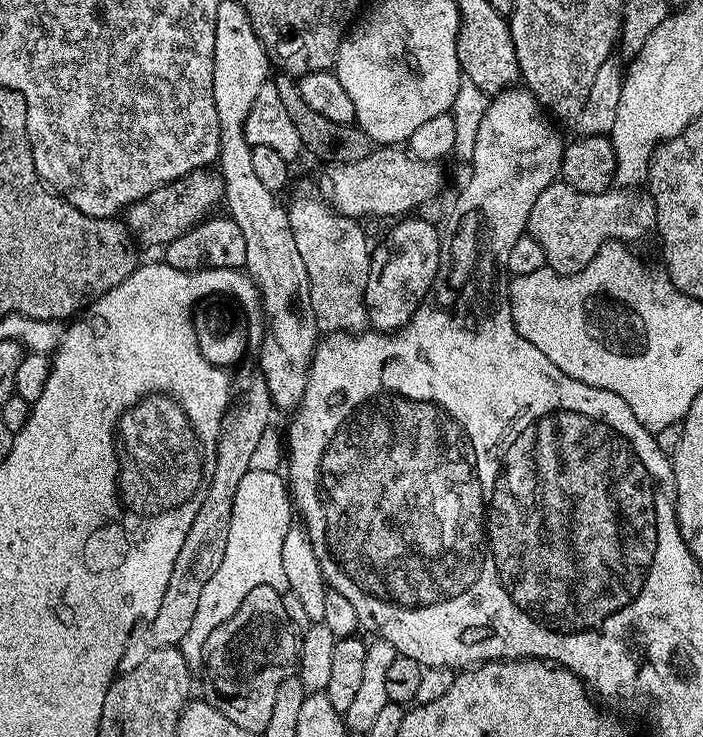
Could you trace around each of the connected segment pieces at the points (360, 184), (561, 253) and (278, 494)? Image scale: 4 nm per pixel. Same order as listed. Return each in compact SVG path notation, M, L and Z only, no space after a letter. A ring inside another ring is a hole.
M376 146L362 162L337 164L328 176L327 199L342 215L394 216L404 218L420 210L444 188L444 172L439 163L419 160L400 146Z
M557 182L546 186L542 194L538 194L538 202L534 202L534 210L530 210L530 218L526 229L527 235L536 239L538 246L548 259L547 267L554 272L559 272L562 276L569 276L575 272L580 272L598 254L598 250L610 240L621 242L633 242L640 240L656 226L656 203L644 190L609 190L598 194L586 194L574 190L574 186L563 182Z
M250 469L238 482L234 510L230 514L230 534L226 538L226 554L214 570L214 578L206 582L194 623L186 630L186 638L178 646L188 667L196 670L204 663L204 643L238 606L254 586L274 586L287 589L286 573L282 570L282 542L294 524L294 505L288 491L288 481L280 472Z

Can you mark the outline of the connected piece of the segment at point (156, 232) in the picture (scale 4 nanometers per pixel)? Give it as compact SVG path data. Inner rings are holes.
M207 167L200 168L154 190L146 198L128 207L126 210L128 231L141 245L149 244L156 250L163 249L165 244L174 242L174 238L186 234L186 230L196 227L209 213L219 209L223 198L224 179L220 177L219 171L209 170Z

